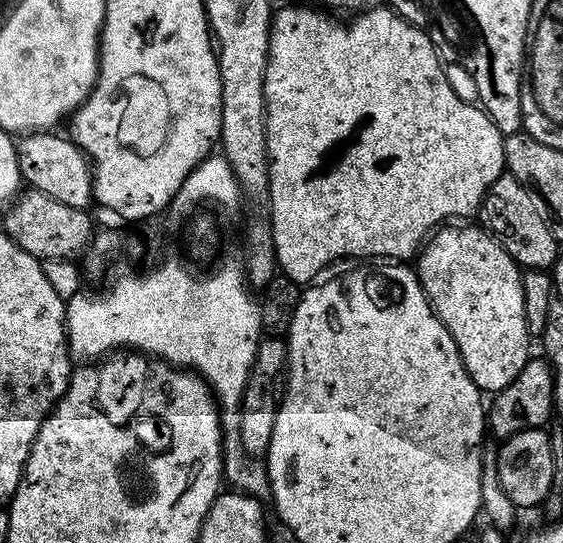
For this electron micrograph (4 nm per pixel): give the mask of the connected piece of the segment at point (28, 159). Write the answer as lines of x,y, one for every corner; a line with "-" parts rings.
37,133
19,147
19,162
22,176
29,179
38,191
46,191
55,201
63,201
63,205
88,208
93,194
91,163
83,154
76,142
68,138
60,139
57,133

